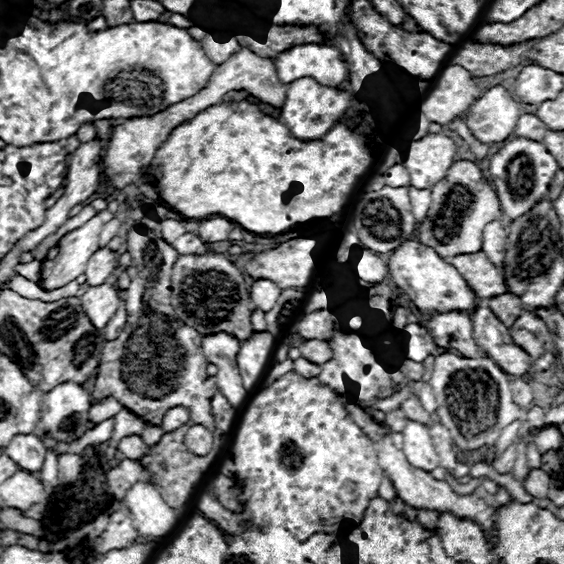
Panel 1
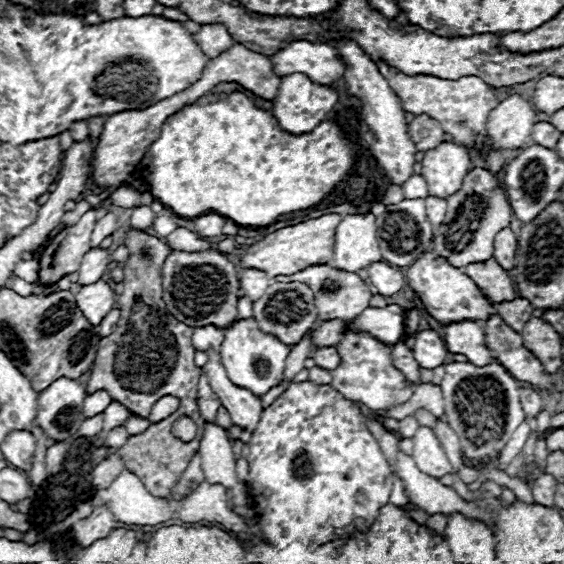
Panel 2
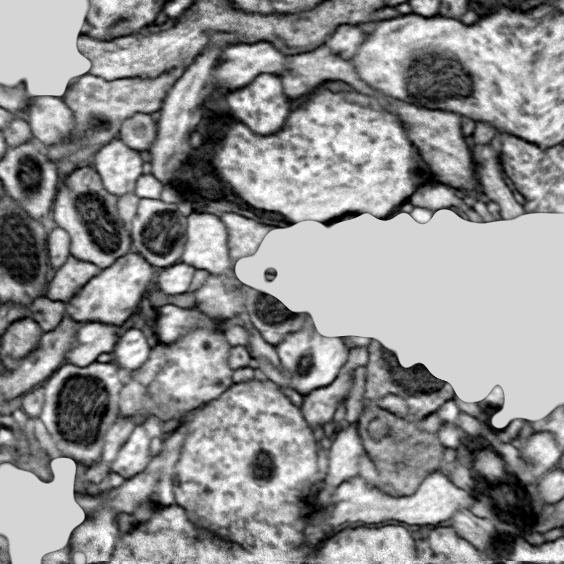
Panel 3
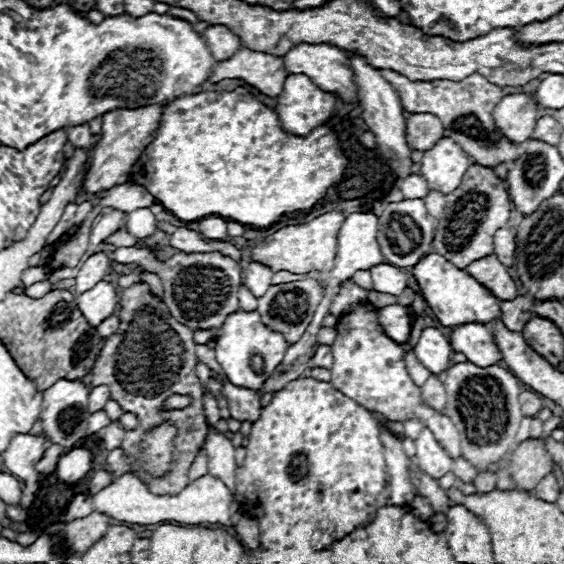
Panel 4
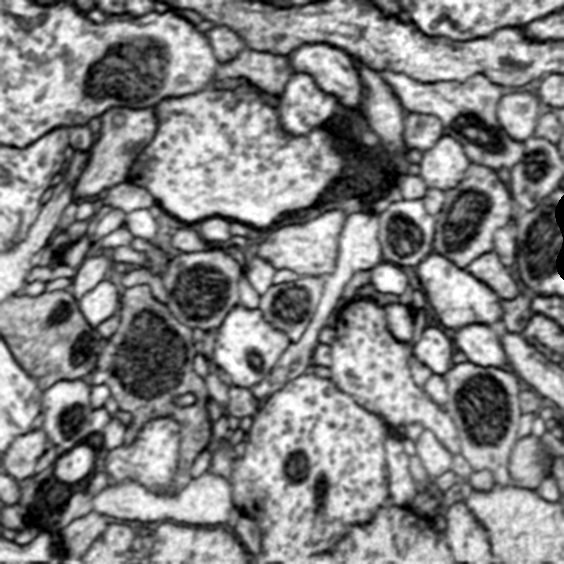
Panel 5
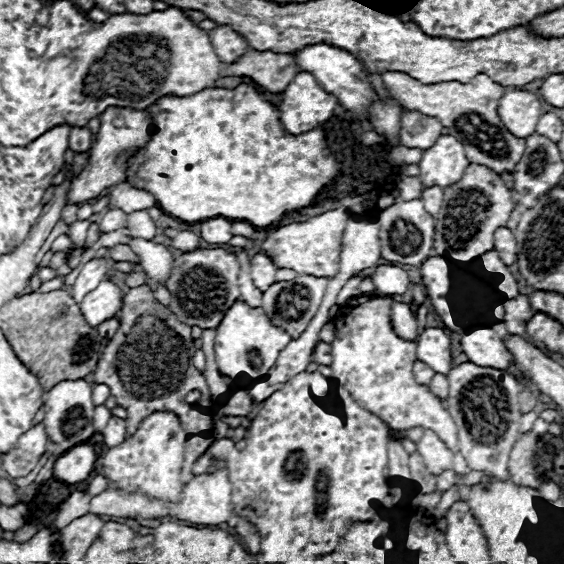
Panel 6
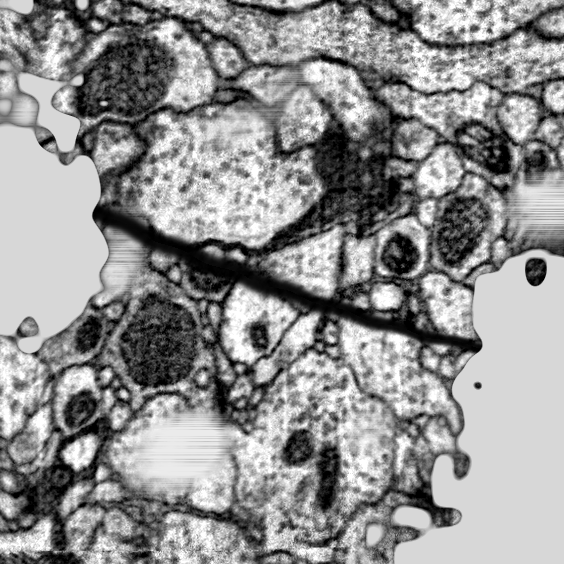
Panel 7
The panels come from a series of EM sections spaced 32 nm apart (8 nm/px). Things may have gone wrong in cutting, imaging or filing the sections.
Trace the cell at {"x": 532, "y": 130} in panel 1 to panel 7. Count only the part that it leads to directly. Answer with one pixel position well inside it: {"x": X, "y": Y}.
{"x": 550, "y": 130}

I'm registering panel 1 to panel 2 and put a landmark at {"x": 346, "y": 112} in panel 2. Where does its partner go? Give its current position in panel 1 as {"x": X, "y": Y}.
{"x": 358, "y": 120}

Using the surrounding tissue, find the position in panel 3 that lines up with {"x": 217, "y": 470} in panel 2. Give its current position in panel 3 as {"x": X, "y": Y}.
{"x": 346, "y": 470}

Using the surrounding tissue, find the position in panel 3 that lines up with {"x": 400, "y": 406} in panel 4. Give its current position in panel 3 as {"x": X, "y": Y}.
{"x": 163, "y": 406}

